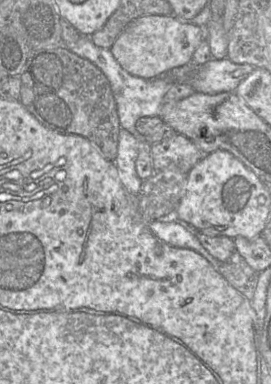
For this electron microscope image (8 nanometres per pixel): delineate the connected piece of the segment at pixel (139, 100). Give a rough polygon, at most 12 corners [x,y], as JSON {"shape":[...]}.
{"shape":[[80,35],[67,46],[96,65],[114,94],[122,129],[158,115],[174,82],[125,71],[110,48]]}

